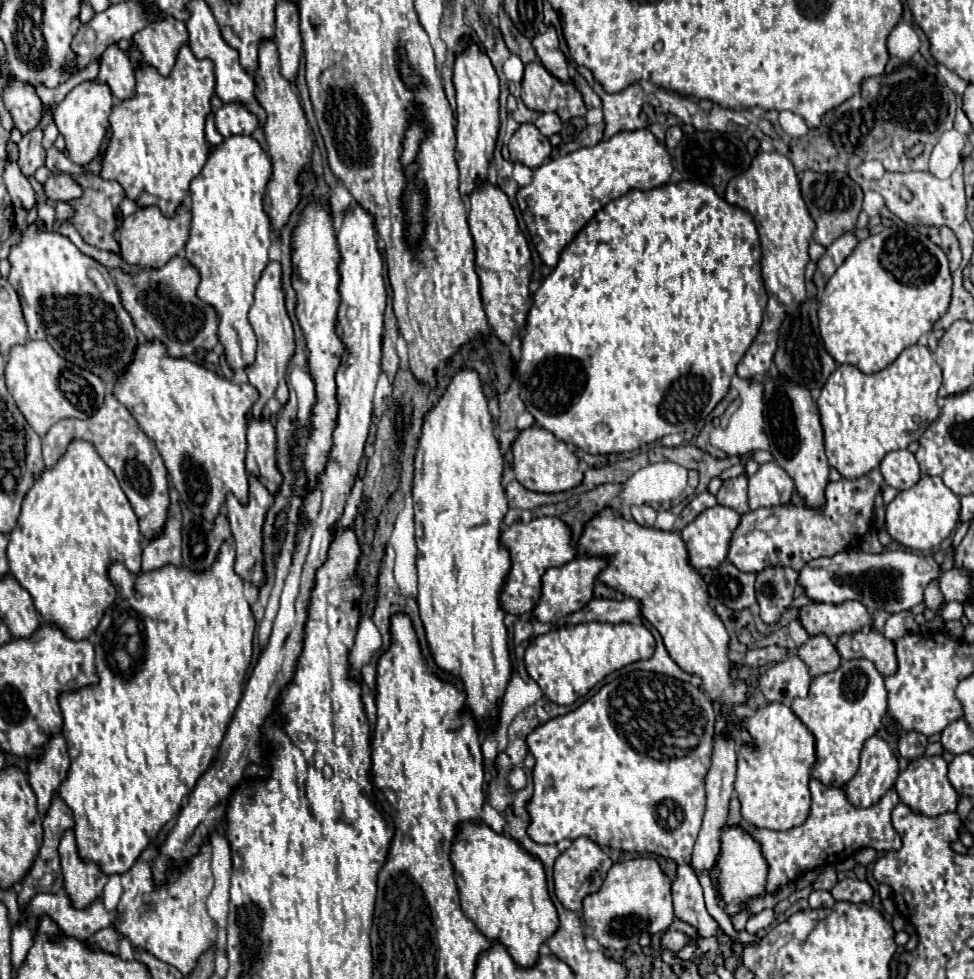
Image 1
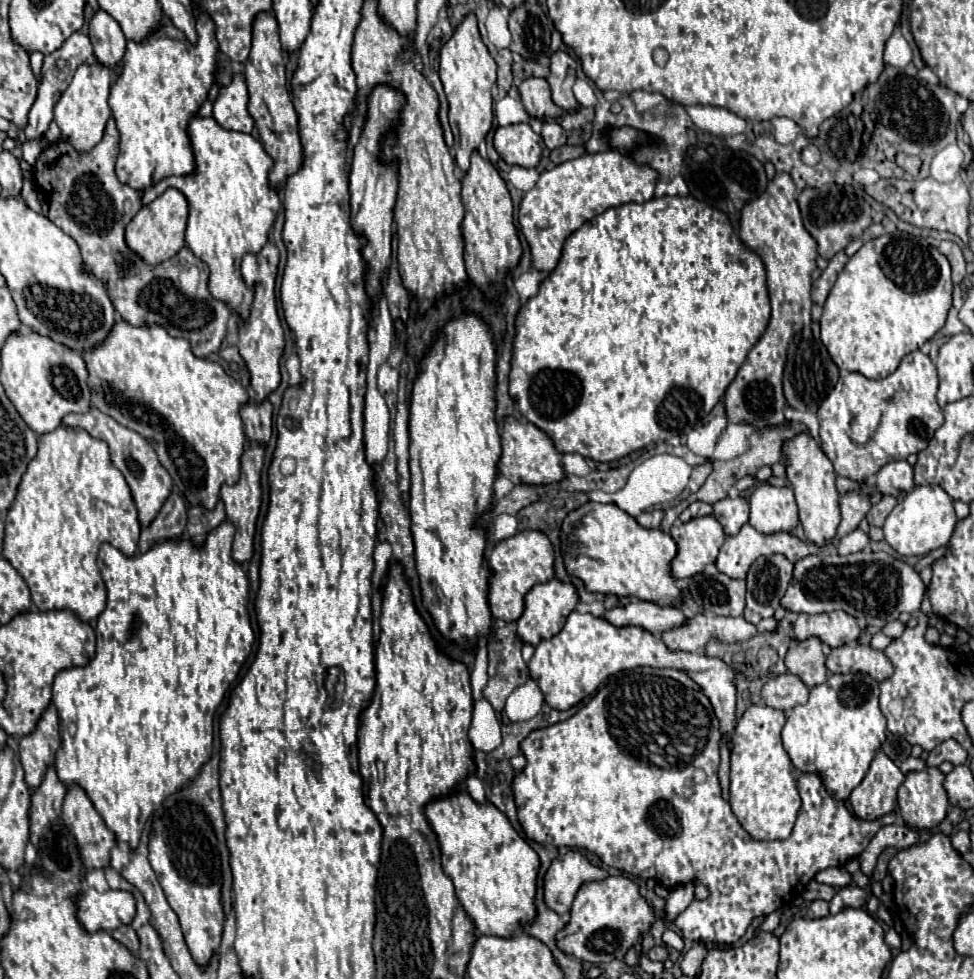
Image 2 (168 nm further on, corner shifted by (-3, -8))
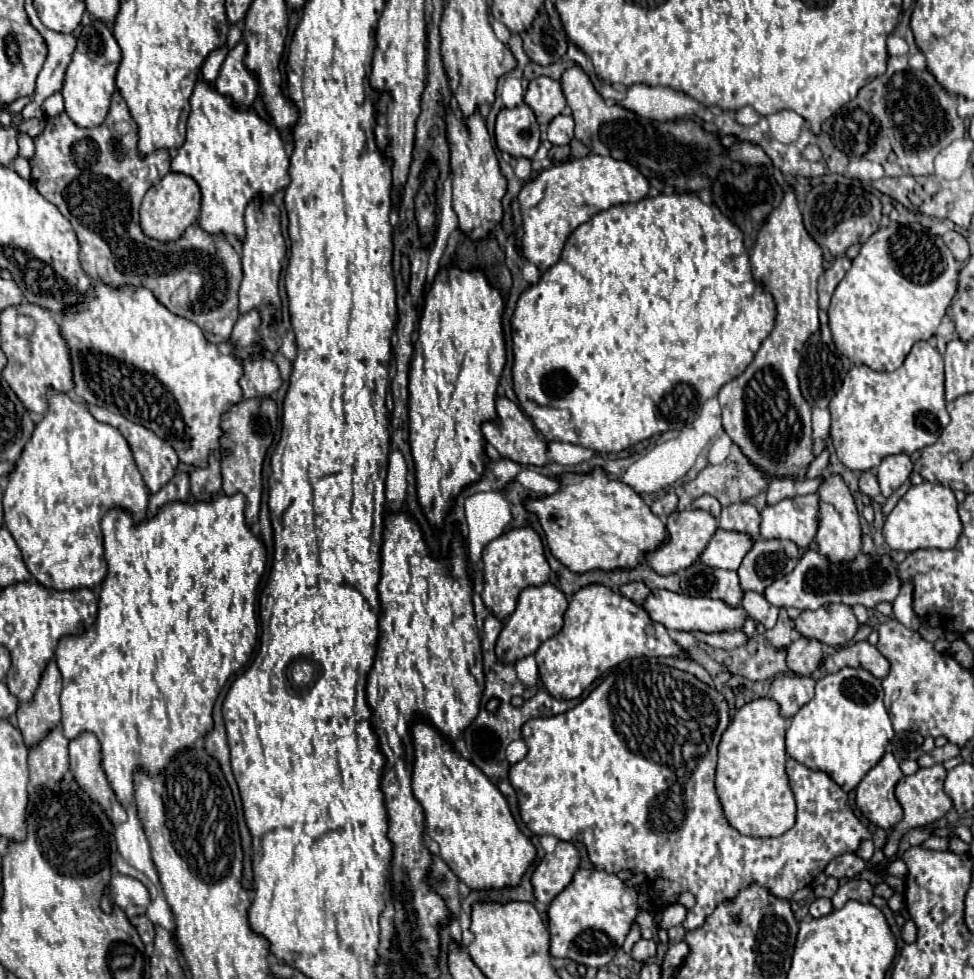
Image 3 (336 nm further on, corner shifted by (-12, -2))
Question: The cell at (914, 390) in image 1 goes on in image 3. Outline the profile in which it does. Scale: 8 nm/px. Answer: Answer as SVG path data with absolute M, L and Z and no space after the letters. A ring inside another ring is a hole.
M918 341L912 351L908 353L902 367L898 367L892 373L878 373L866 365L852 367L840 387L840 391L830 401L830 413L832 413L832 445L836 449L838 459L854 469L854 471L868 471L880 465L880 461L886 455L906 453L912 455L914 451L924 449L926 445L932 445L938 441L942 429L950 423L946 401L944 401L944 361L936 347L932 347L928 341Z

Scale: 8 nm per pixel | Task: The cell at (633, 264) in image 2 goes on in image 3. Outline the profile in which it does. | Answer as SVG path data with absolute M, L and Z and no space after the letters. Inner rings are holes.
M662 193L652 199L616 205L608 211L600 211L590 221L574 229L564 245L560 261L546 269L538 283L522 291L510 321L514 343L514 393L522 409L546 441L572 443L592 449L596 453L618 453L648 437L690 425L700 415L702 405L708 399L716 397L724 383L744 373L762 341L770 335L774 327L774 317L776 311L770 293L760 289L758 283L752 279L748 251L742 243L742 231L728 217L724 217L716 205L706 205L700 201L698 195L690 193Z

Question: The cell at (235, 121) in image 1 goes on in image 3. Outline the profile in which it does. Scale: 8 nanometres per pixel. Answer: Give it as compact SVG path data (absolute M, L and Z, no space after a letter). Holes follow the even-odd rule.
M240 41L234 49L228 51L218 79L216 79L216 91L222 95L230 95L238 107L250 107L258 95L258 79L244 67L244 55L246 55L246 43Z

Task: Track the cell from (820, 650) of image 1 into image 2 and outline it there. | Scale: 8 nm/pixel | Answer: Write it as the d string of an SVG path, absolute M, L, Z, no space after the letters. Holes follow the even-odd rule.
M811 637L807 641L801 641L799 647L789 649L785 657L785 665L789 673L799 675L809 689L827 681L827 667L821 645L823 643L817 637Z

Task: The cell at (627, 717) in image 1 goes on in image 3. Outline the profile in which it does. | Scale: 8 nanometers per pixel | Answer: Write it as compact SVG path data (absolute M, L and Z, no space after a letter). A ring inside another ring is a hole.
M636 657L636 659L628 659L620 665L616 665L614 669L608 671L608 675L604 677L604 681L582 701L578 703L574 709L568 709L566 713L554 715L554 717L538 717L538 719L530 719L528 723L524 723L522 727L522 741L528 747L528 755L514 763L510 767L508 779L510 785L516 791L518 797L518 809L520 809L520 817L526 823L526 827L536 833L536 835L552 835L556 839L562 841L578 841L586 847L588 851L588 859L590 863L600 869L600 871L608 871L608 873L618 873L622 869L628 869L632 873L642 873L648 877L650 887L656 891L658 897L662 897L662 907L674 905L678 903L678 897L684 891L690 891L696 897L696 903L692 909L688 909L686 919L682 923L684 929L696 929L704 923L704 919L714 911L714 907L726 899L736 897L736 893L744 887L748 887L750 883L758 883L768 887L776 897L782 899L792 899L792 895L810 885L824 869L826 865L844 855L844 853L854 853L860 845L862 839L870 837L870 831L856 819L856 815L852 813L852 809L848 807L848 797L846 793L822 771L812 771L804 765L800 765L794 759L786 761L786 773L788 773L788 781L794 793L794 799L798 803L798 815L796 815L796 823L792 829L788 829L784 835L774 837L774 839L754 839L754 837L744 837L740 835L736 829L732 829L722 813L718 795L716 795L716 787L714 787L714 773L716 773L716 761L718 761L718 743L720 743L720 735L724 733L724 729L728 727L730 719L728 719L728 705L722 693L718 693L714 687L708 687L706 683L702 683L700 679L696 679L694 675L662 665L656 659L644 659L644 657Z

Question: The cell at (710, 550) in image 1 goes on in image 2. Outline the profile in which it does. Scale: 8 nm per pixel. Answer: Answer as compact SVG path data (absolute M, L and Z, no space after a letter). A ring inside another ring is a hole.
M713 515L691 519L689 523L677 523L671 529L679 551L671 563L671 573L675 579L693 577L701 573L707 565L715 563L719 549L727 535Z

